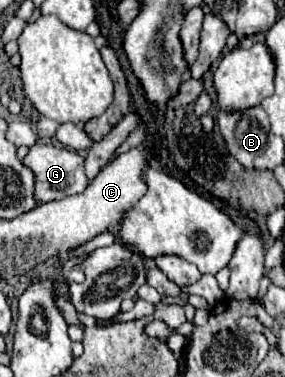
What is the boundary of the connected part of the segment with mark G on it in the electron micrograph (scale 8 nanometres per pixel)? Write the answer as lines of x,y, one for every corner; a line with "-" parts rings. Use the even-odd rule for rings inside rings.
47,142
33,144
27,152
27,156
23,158
23,164
35,174
35,200
39,204
79,194
89,184
85,170
83,170
83,156
79,156
77,152
65,150
65,148
57,148

